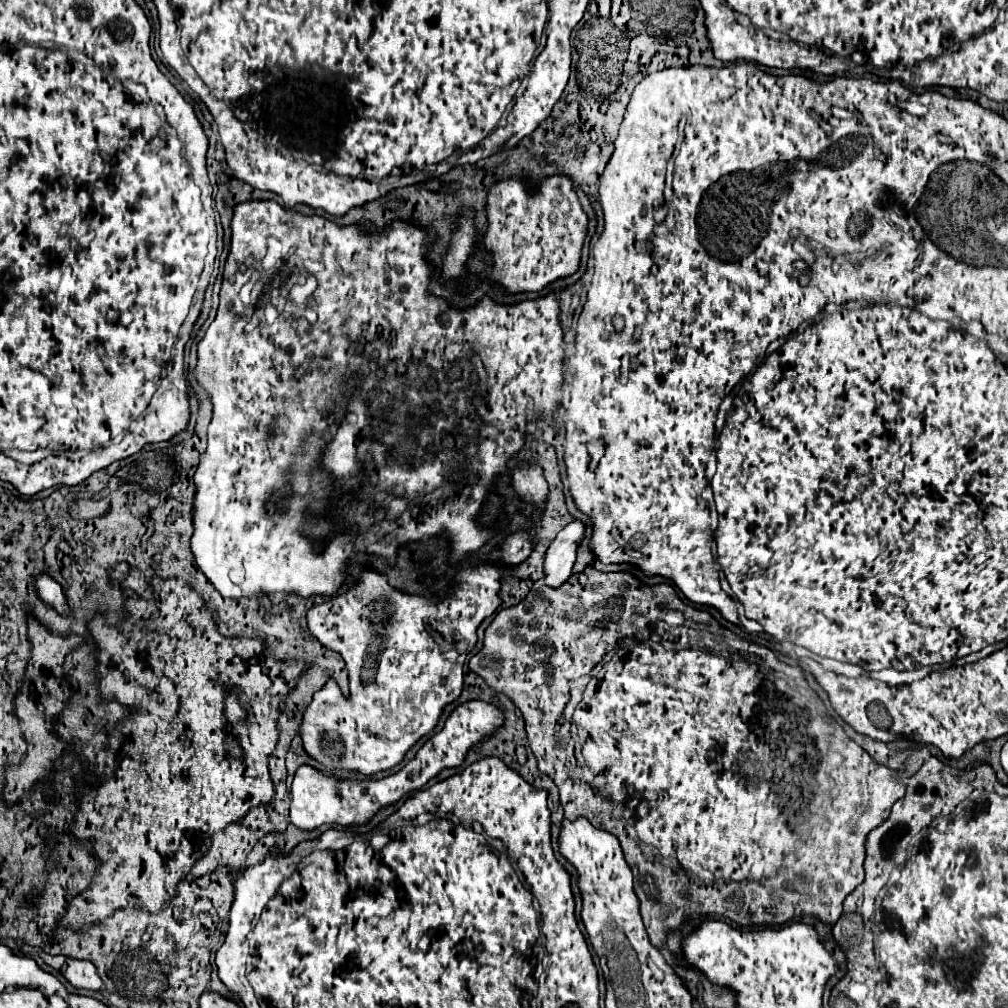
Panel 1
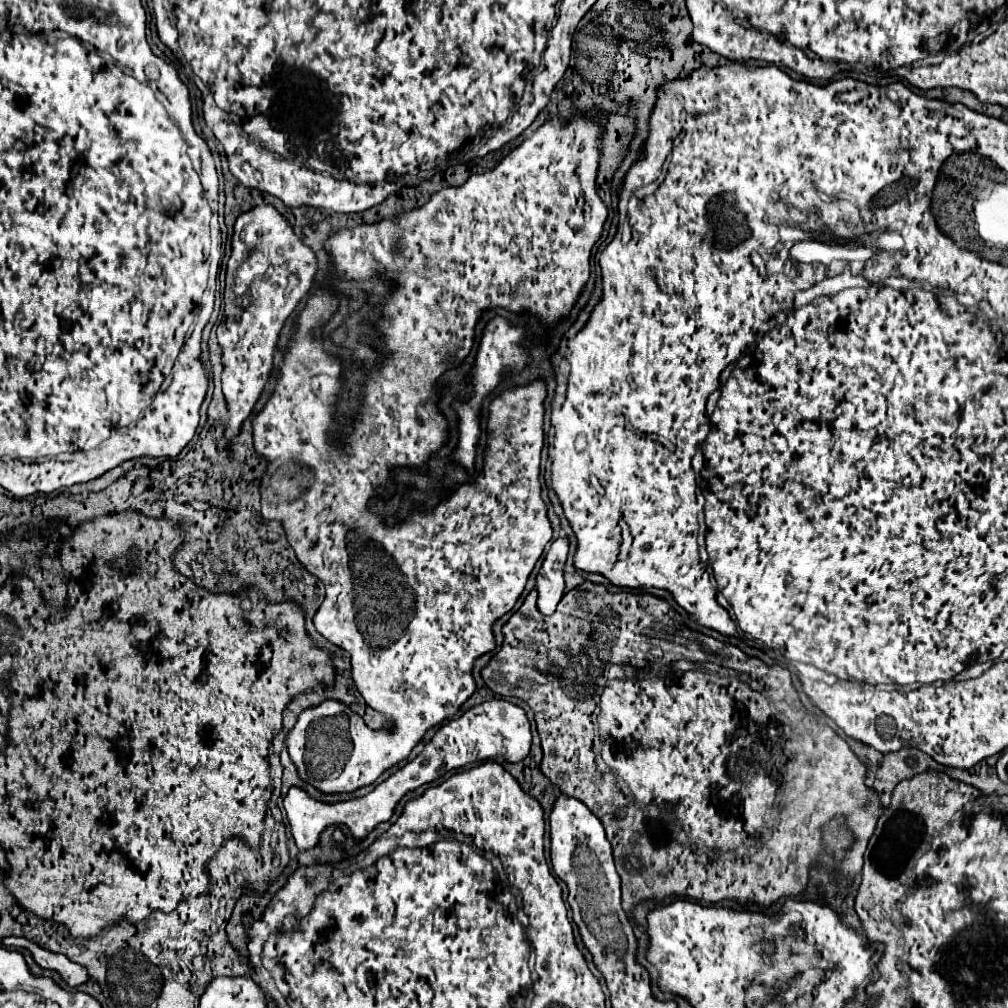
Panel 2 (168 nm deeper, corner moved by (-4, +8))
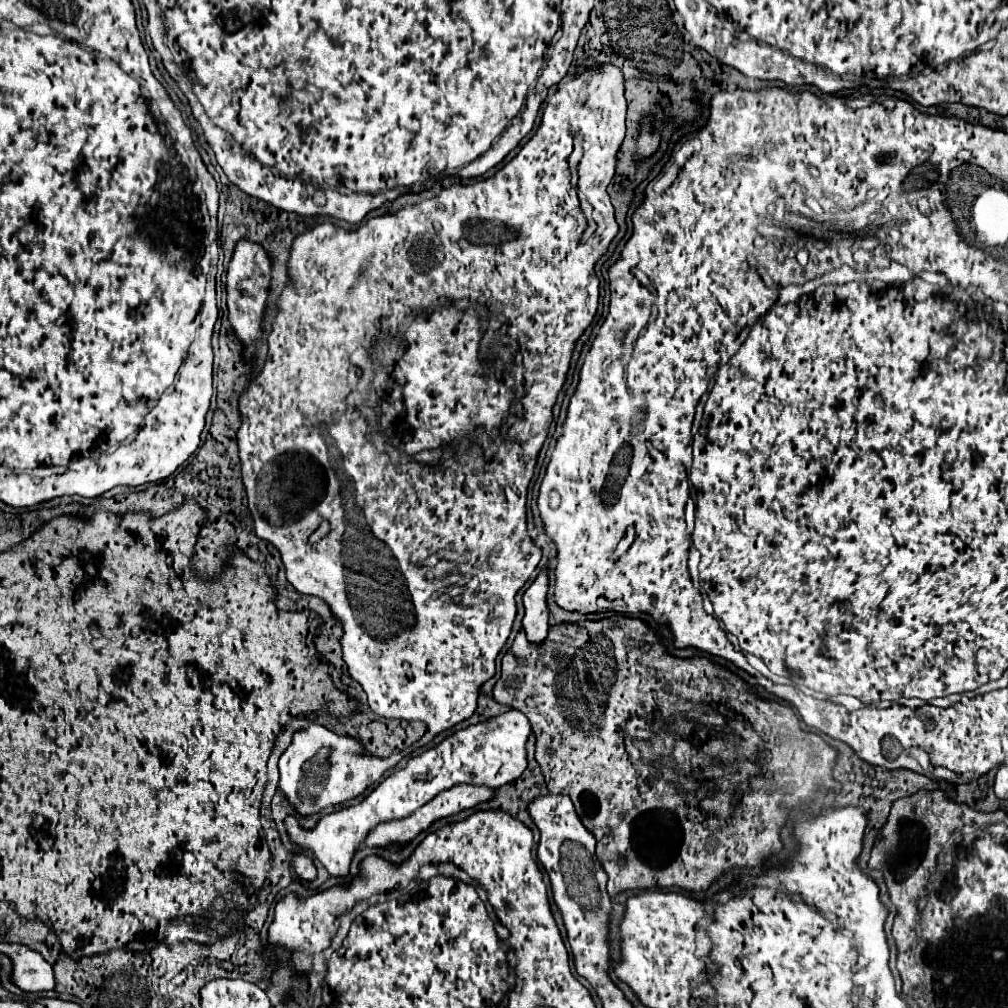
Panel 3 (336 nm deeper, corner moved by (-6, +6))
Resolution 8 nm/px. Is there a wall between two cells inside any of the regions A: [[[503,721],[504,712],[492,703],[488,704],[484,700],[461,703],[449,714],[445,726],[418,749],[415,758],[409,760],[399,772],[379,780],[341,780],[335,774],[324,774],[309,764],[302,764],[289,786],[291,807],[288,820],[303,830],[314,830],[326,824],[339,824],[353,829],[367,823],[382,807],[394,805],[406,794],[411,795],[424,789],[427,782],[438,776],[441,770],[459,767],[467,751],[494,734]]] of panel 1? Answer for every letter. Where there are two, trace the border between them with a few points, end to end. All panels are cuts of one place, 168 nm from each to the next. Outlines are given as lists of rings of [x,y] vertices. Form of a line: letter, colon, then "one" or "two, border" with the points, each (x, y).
A: one

